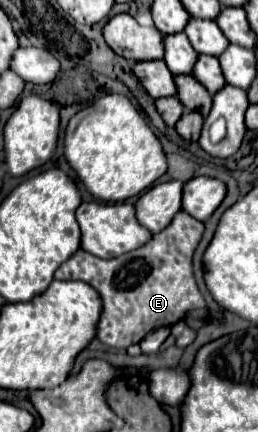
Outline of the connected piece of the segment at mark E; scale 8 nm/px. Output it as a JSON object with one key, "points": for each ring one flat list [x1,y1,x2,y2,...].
{"points":[[180,210,172,224,164,232,156,234,154,240,144,248,110,260,102,260,86,250,78,250,68,264,58,268,56,280,82,280,102,294,104,316,98,326,100,342,112,348,126,348,134,342,140,344,148,332,184,320,190,310,206,308,206,300,198,290,192,270,194,250,200,244,202,234,204,224]]}

